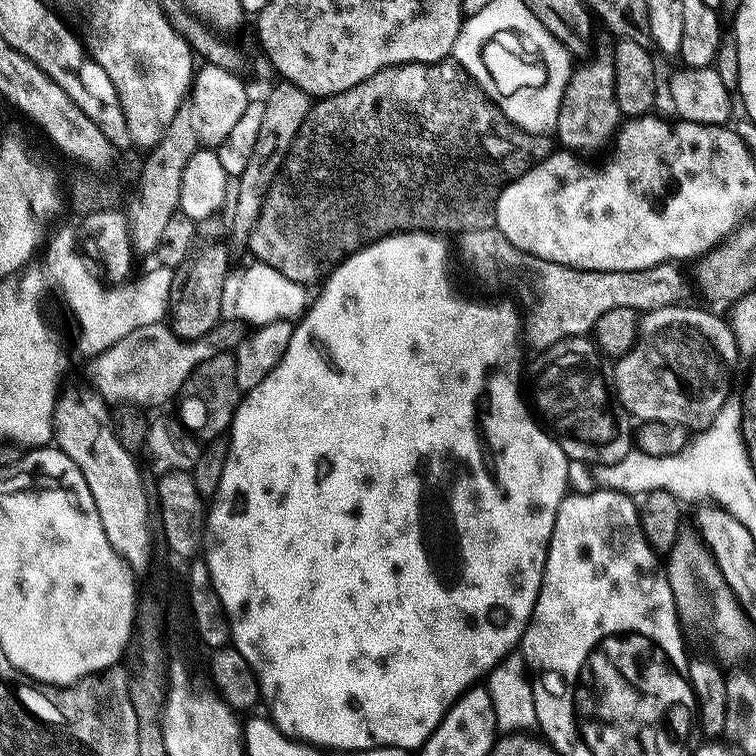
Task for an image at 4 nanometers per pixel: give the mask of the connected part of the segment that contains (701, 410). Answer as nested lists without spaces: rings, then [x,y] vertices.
[[[673,306],[670,308],[656,308],[655,311],[647,313],[639,321],[639,337],[636,344],[631,348],[631,350],[626,353],[624,356],[619,357],[615,361],[616,364],[616,384],[614,380],[614,396],[618,401],[620,399],[620,404],[629,412],[632,416],[637,416],[637,421],[640,422],[649,422],[652,421],[658,424],[680,424],[683,428],[689,430],[703,430],[709,425],[712,421],[717,419],[721,415],[720,412],[724,408],[724,403],[728,400],[728,395],[732,392],[732,375],[736,372],[736,360],[738,361],[738,353],[736,348],[736,338],[732,332],[732,325],[727,319],[715,311],[712,312],[702,312],[698,308],[684,308],[685,306]]]

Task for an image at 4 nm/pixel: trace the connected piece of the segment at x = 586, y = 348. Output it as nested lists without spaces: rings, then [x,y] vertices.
[[[588,338],[559,340],[552,345],[547,356],[548,361],[541,366],[536,376],[535,411],[542,420],[544,415],[543,423],[560,441],[569,461],[614,466],[624,460],[630,450],[629,445],[620,444],[612,448],[616,440],[616,416],[612,413],[610,384],[604,381],[604,368],[600,365],[602,356],[596,344]]]

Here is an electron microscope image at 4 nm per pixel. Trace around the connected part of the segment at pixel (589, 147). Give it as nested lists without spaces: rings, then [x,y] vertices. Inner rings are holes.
[[[589,59],[575,69],[568,79],[564,91],[564,103],[560,105],[560,114],[554,129],[555,139],[561,149],[572,154],[592,152],[615,137],[622,124],[620,107],[616,101],[616,83],[614,82],[614,66],[611,59]]]

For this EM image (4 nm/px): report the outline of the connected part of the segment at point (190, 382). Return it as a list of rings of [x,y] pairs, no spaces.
[[[227,351],[203,361],[186,378],[178,393],[180,400],[180,420],[188,432],[193,432],[200,442],[211,442],[223,437],[229,431],[236,407],[242,393],[236,387],[236,360]]]

